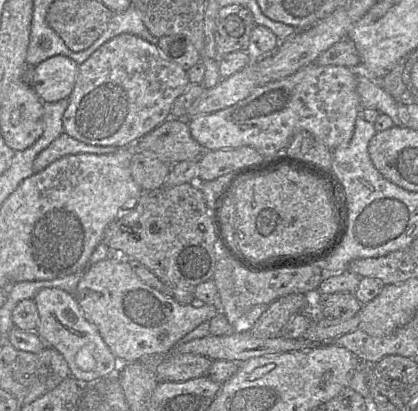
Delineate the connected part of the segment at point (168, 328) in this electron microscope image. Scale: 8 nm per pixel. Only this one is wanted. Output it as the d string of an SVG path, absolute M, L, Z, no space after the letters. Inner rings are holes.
M112 255L92 265L80 279L74 297L85 319L98 329L103 341L120 363L168 355L186 334L219 313L219 307L215 305L181 305L171 297L149 287L139 279L127 259L121 255Z

